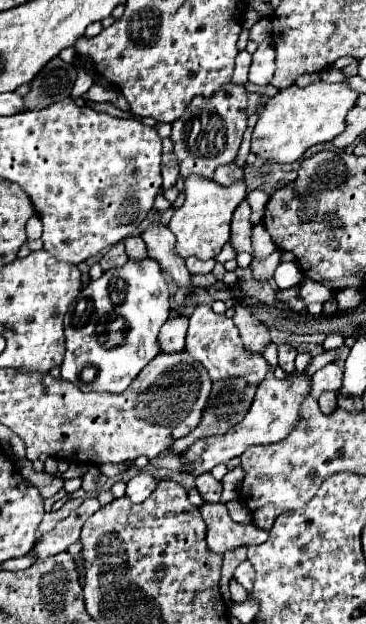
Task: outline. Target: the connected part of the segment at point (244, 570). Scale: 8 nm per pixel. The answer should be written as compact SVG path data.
M245 560L245 562L241 562L241 564L237 566L237 570L235 570L235 580L237 580L237 582L239 582L247 592L253 590L255 572L253 572L253 566L251 566L249 560Z

